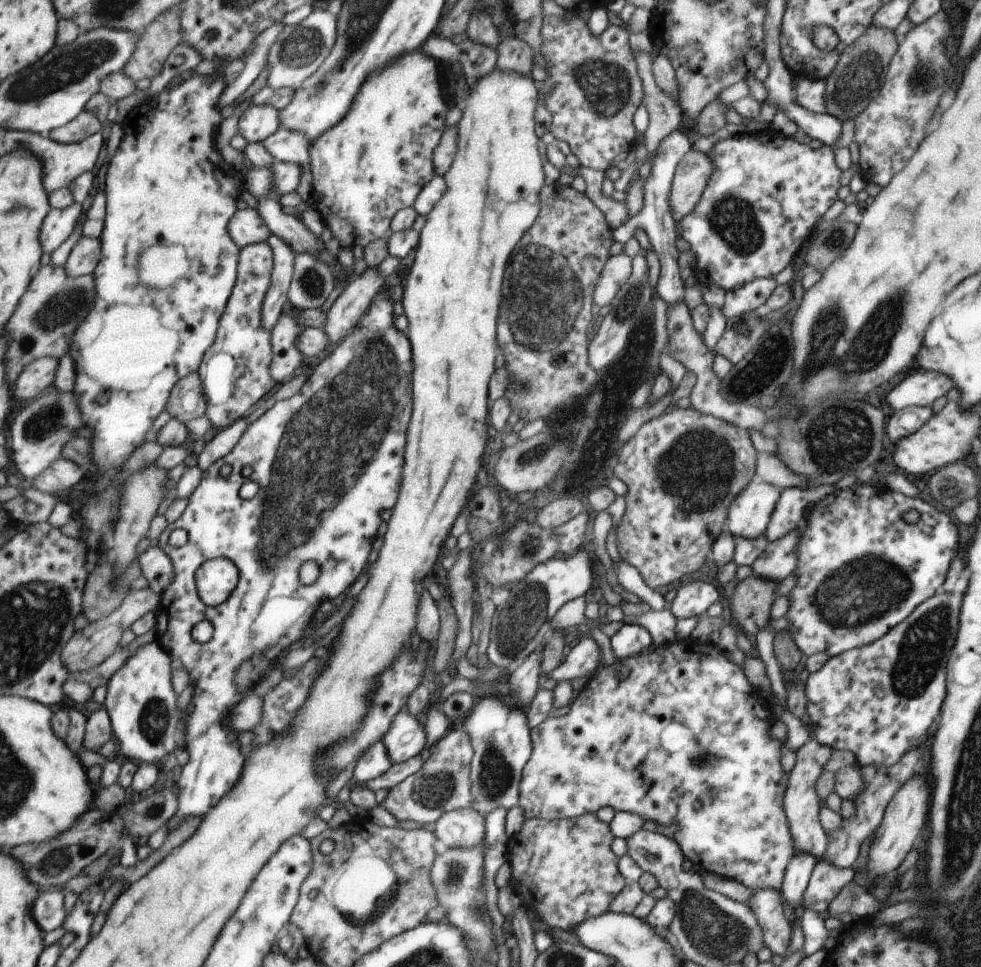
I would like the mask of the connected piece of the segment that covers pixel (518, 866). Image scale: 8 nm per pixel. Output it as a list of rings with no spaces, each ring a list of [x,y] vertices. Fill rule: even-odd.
[[[586,814],[583,817],[577,817],[574,819],[559,819],[556,821],[546,821],[545,819],[526,819],[522,829],[515,835],[513,839],[510,839],[509,848],[511,852],[511,858],[509,863],[512,865],[515,876],[518,878],[518,882],[523,885],[525,898],[523,900],[523,907],[530,911],[537,911],[541,918],[554,928],[559,928],[564,931],[573,932],[583,921],[589,920],[591,917],[598,917],[602,914],[608,913],[608,908],[612,903],[612,900],[624,889],[624,876],[618,872],[618,858],[616,854],[611,850],[611,843],[614,836],[610,831],[609,824],[601,822],[596,814]]]

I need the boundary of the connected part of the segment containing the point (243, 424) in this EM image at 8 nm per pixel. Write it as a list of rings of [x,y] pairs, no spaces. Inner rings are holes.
[[[247,417],[236,422],[231,428],[221,431],[218,436],[203,444],[198,450],[198,459],[195,462],[204,472],[216,462],[226,459],[240,445],[251,426]]]

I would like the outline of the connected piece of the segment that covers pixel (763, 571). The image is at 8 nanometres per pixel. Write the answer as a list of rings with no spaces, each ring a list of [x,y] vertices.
[[[800,524],[793,532],[781,540],[768,544],[768,548],[751,566],[754,577],[774,583],[781,583],[797,566],[795,547],[805,524]]]

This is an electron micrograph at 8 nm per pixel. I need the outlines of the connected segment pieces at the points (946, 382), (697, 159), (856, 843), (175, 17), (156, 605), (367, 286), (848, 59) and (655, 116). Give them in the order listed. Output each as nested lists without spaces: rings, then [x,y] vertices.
[[[918,369],[916,374],[910,374],[896,388],[892,388],[886,402],[895,412],[910,406],[925,410],[937,398],[949,394],[952,388],[953,383],[944,374]]]
[[[691,149],[684,156],[676,168],[668,200],[669,210],[676,224],[696,207],[712,170],[713,165],[707,154]]]
[[[912,750],[902,756],[902,760],[890,767],[866,766],[862,770],[862,778],[866,782],[865,792],[854,801],[856,812],[852,818],[843,820],[842,828],[828,833],[830,846],[822,856],[823,861],[831,863],[834,867],[848,869],[855,868],[863,845],[871,838],[871,835],[880,827],[886,808],[896,795],[896,792],[914,776],[914,774],[926,774],[928,768],[928,750]]]
[[[182,7],[159,17],[149,29],[141,35],[140,48],[136,50],[131,62],[122,70],[136,83],[153,79],[164,70],[170,54],[184,40],[182,26]]]
[[[151,587],[142,590],[131,590],[123,606],[118,608],[110,617],[92,623],[78,631],[70,640],[63,653],[62,661],[70,673],[80,673],[93,670],[107,662],[120,648],[122,636],[128,629],[133,629],[134,624],[145,618],[149,613],[157,612],[164,602],[163,596]]]
[[[374,267],[366,268],[362,277],[354,278],[328,312],[324,330],[329,334],[330,343],[342,344],[355,330],[384,284],[384,278]]]
[[[871,25],[866,34],[852,45],[846,46],[837,61],[837,66],[825,79],[825,113],[840,120],[854,121],[881,94],[889,65],[897,52],[898,39],[894,31]]]
[[[648,53],[636,55],[637,68],[642,82],[644,82],[644,105],[649,115],[649,126],[644,140],[647,155],[644,162],[648,162],[655,154],[660,142],[677,130],[682,122],[683,111],[677,100],[670,93],[662,91],[656,83],[652,73],[651,56]]]

